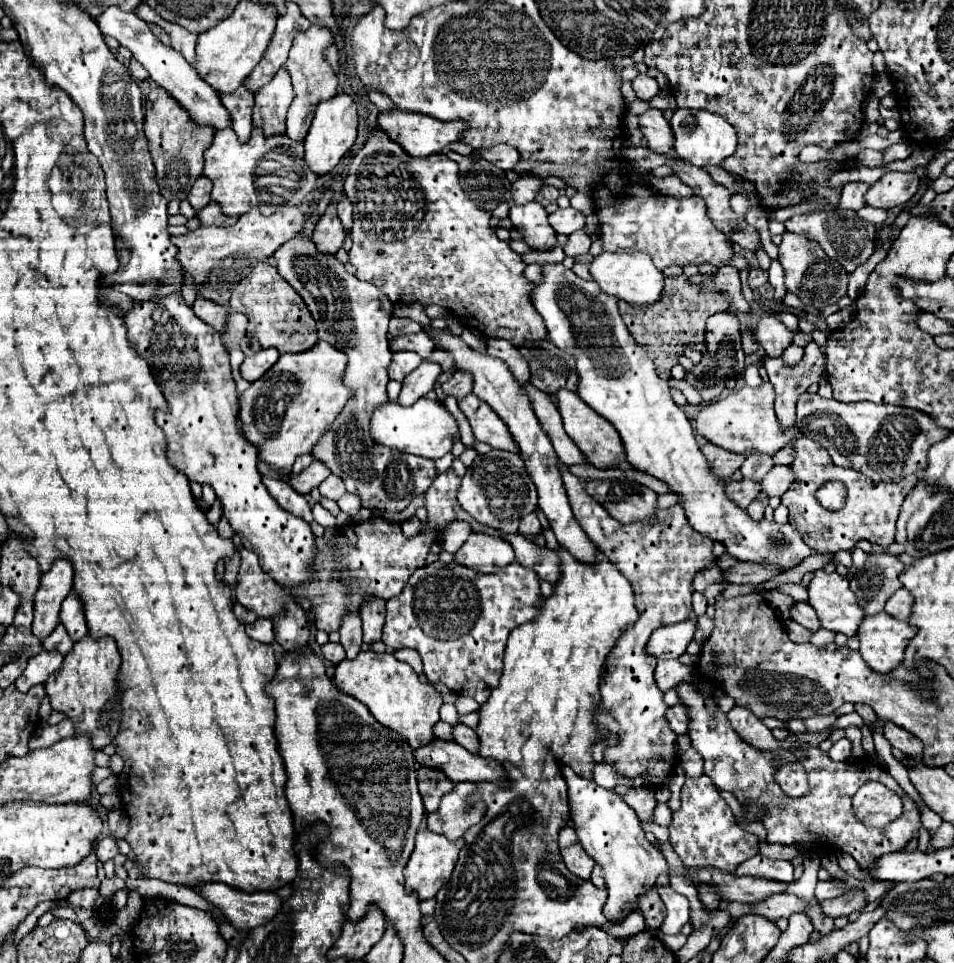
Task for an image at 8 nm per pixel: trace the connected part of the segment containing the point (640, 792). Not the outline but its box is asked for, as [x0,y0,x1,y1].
[622,785,657,821]

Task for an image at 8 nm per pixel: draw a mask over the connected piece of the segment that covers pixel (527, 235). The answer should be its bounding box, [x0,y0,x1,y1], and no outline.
[510,201,556,251]

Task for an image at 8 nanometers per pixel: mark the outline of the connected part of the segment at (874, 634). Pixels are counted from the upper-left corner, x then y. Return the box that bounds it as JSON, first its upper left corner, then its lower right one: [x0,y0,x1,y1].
[858,613,916,673]

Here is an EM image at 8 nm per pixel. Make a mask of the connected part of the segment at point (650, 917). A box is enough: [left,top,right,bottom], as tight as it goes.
[638,887,666,935]

